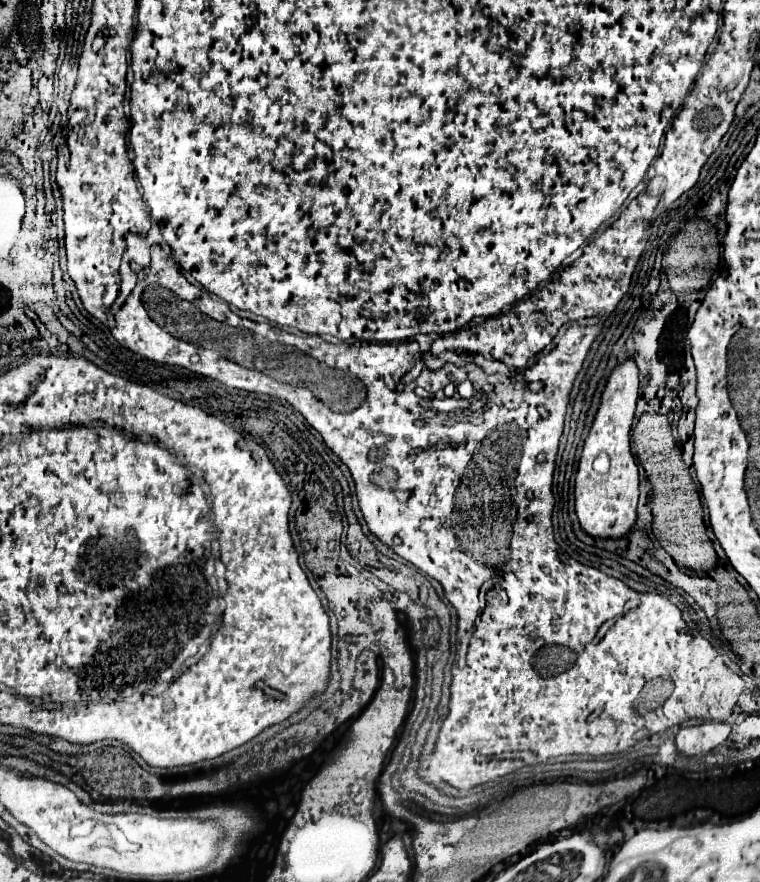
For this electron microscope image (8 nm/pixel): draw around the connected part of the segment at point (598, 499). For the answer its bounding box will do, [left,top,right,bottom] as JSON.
[576,360,640,538]

